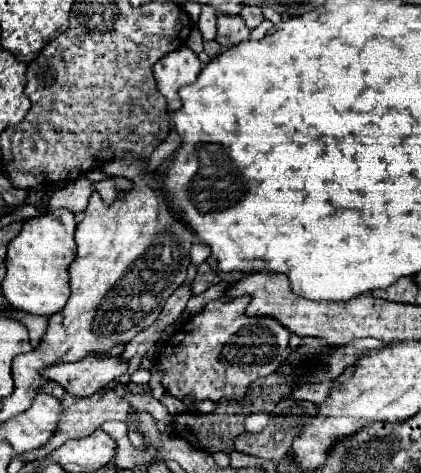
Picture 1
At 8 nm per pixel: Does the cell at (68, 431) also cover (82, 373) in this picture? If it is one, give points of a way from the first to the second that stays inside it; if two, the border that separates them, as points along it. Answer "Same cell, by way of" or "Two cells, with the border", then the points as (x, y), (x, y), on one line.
Two cells, with the border (67, 393), (79, 397), (86, 397), (89, 395), (93, 395), (93, 393), (96, 393), (101, 389), (107, 388)

